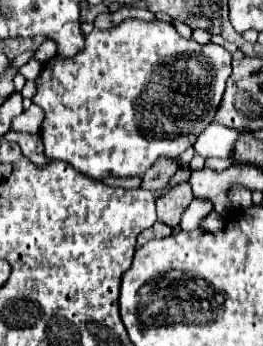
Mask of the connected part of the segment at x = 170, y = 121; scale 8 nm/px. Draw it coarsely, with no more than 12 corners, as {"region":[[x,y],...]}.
{"region":[[168,22],[92,30],[32,102],[44,154],[142,176],[208,128],[232,70]]}

